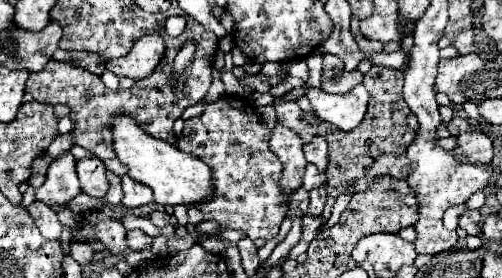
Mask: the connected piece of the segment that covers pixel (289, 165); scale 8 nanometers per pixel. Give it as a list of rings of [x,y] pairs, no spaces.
[[[278,124],[272,130],[270,148],[282,162],[280,192],[284,194],[284,204],[290,204],[290,194],[302,186],[302,172],[308,164],[302,154],[302,138],[296,132]]]

